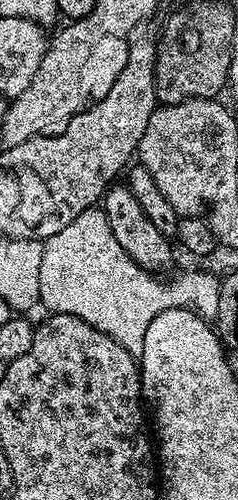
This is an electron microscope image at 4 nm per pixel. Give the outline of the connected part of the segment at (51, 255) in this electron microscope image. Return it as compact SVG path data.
M98 206L91 207L81 217L73 217L61 233L53 233L43 243L41 253L41 289L39 303L47 306L54 314L72 315L116 339L130 355L138 356L145 341L145 329L153 322L157 313L165 313L165 309L181 309L195 311L204 317L213 317L217 313L219 300L220 276L210 275L207 271L187 271L176 279L167 279L162 283L158 274L146 271L121 245L117 237L113 237L113 229L109 229L109 221Z

